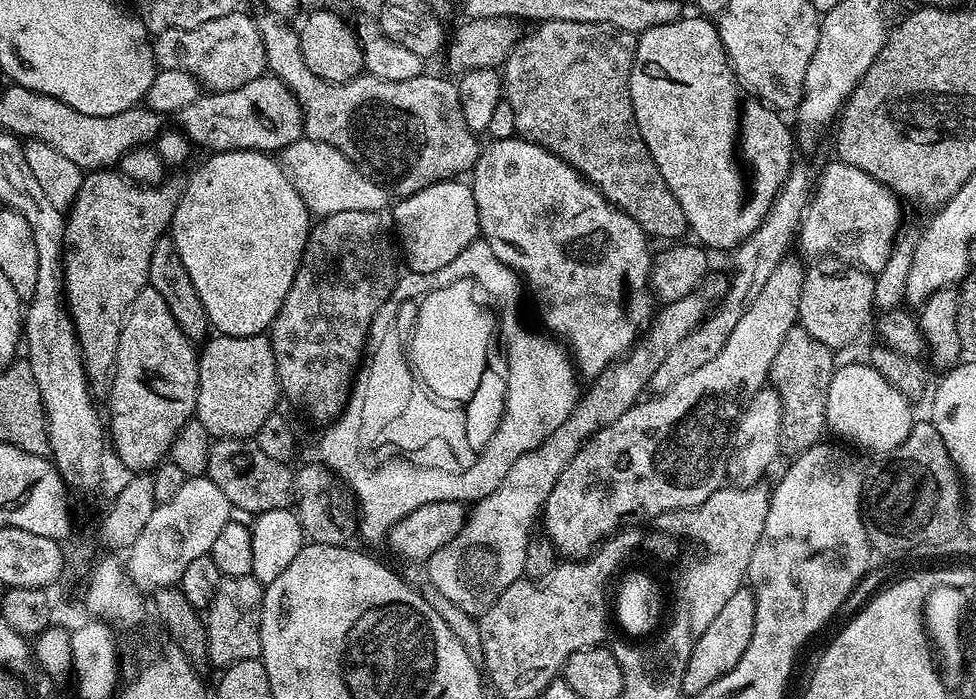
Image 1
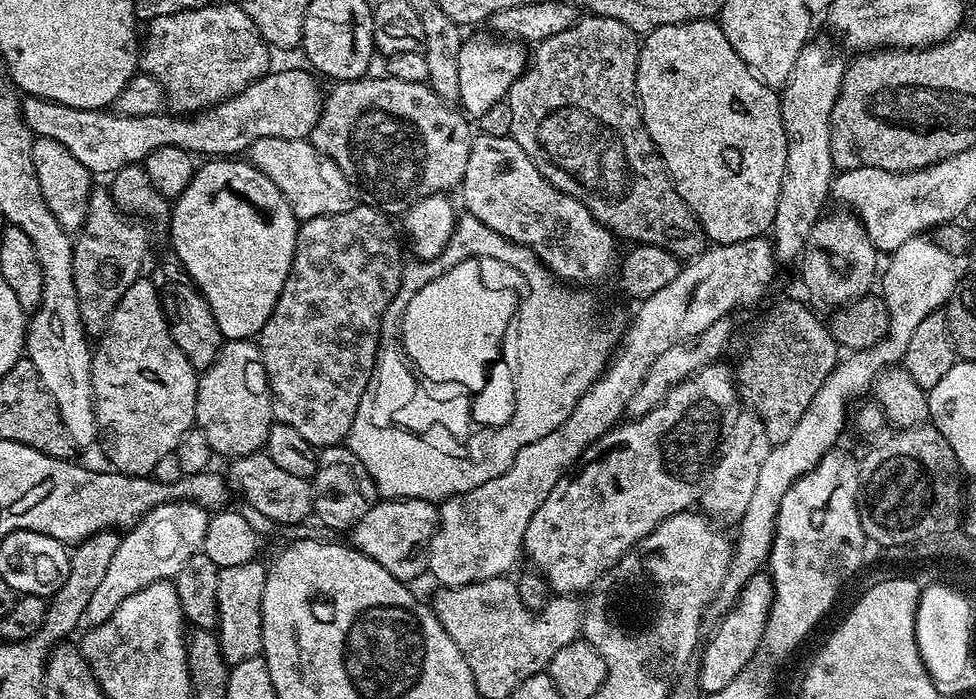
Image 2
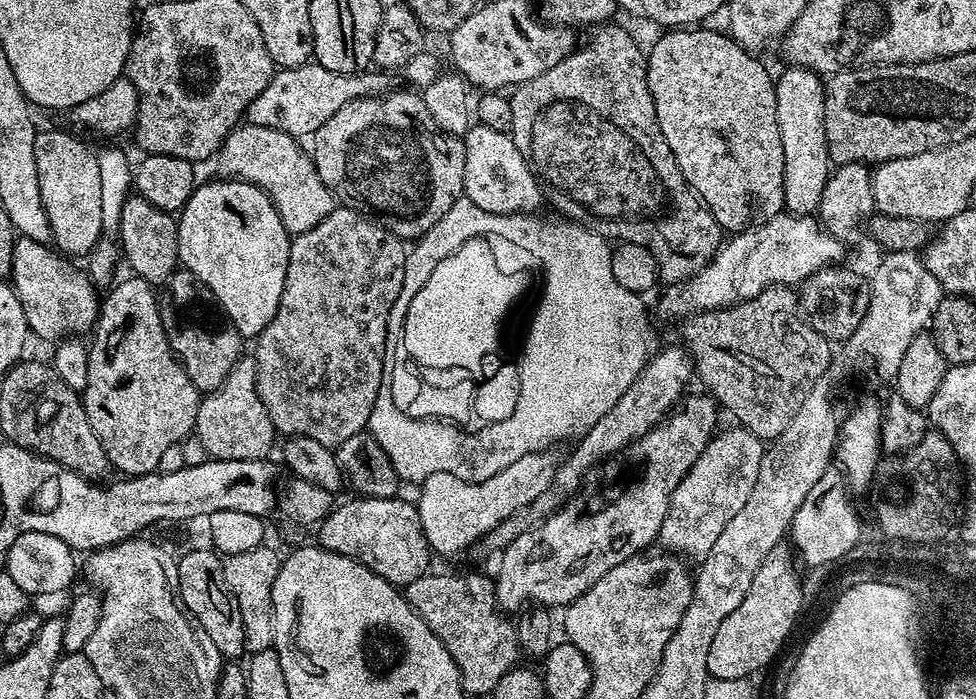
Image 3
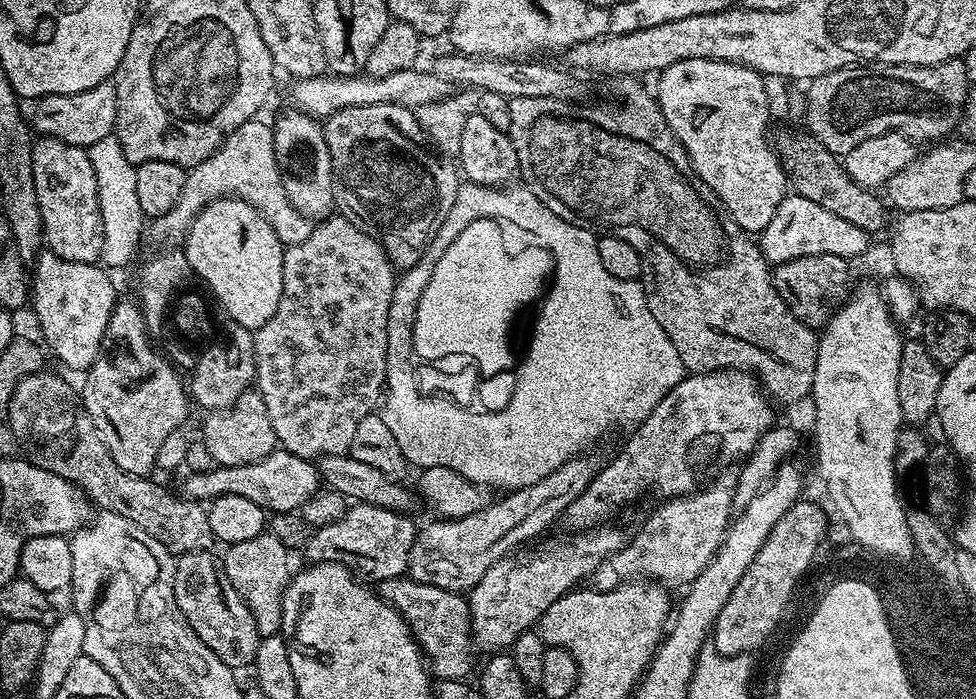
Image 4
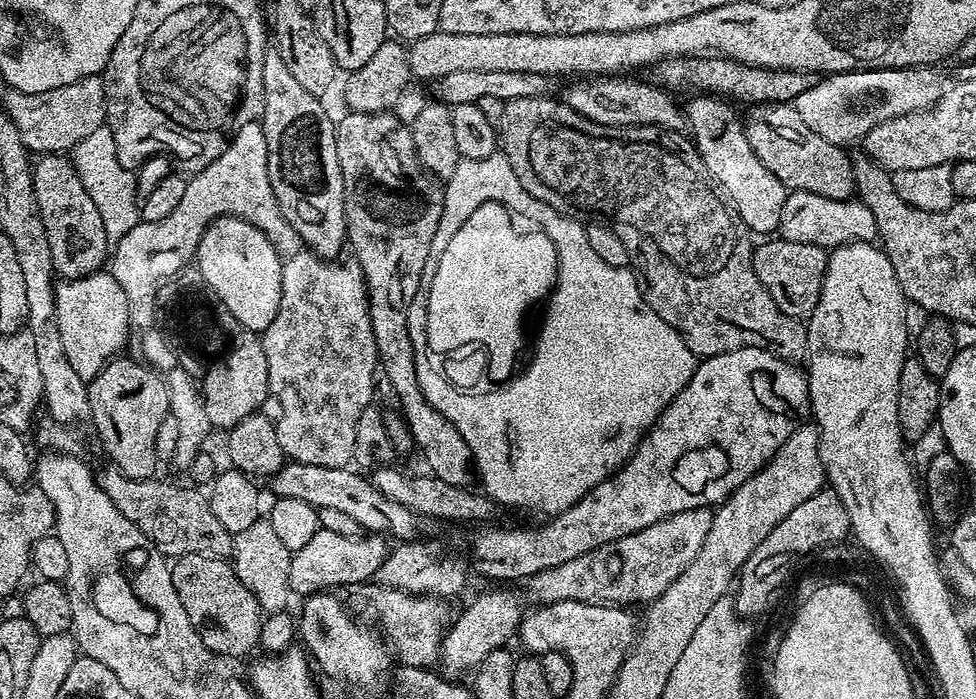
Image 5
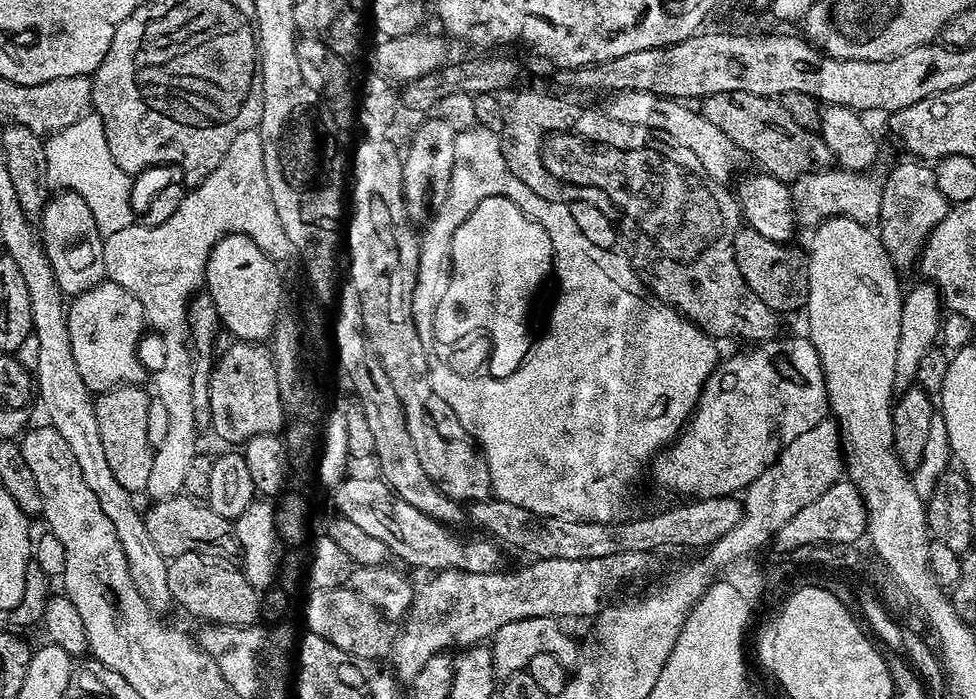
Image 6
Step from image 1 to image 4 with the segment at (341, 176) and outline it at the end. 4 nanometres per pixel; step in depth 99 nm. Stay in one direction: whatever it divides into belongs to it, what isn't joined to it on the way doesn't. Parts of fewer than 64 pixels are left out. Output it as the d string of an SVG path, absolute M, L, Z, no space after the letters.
M257 118L242 122L238 130L234 130L224 139L224 145L217 152L210 154L210 158L206 158L188 172L186 186L182 188L178 202L174 202L174 206L166 214L155 217L154 224L158 235L183 237L194 218L207 204L233 196L236 200L245 200L250 202L250 206L257 208L286 246L306 242L306 238L310 238L313 221L303 216L290 202L284 189L284 175L278 166L272 124L263 124L262 121L263 119Z

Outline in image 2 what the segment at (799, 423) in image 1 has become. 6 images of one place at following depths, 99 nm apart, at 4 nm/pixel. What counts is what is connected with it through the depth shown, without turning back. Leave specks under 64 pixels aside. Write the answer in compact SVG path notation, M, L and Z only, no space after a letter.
M803 299L800 300L780 300L761 318L756 333L748 340L748 356L742 357L740 365L734 368L741 401L759 416L762 426L766 426L766 438L772 445L790 438L794 426L798 426L798 418L802 418L806 406L810 406L814 394L838 363L838 345L829 325L825 321L823 324L816 317L819 315Z

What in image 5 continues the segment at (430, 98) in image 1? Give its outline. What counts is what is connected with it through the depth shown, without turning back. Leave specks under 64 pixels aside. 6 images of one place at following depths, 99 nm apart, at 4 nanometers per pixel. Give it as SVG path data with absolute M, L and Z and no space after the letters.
M349 111L348 116L335 121L336 145L338 146L338 166L342 166L344 179L344 213L348 223L347 243L351 255L364 271L364 285L368 287L368 309L370 310L370 326L374 330L376 354L382 365L382 376L388 379L394 395L400 399L399 411L405 424L412 431L413 445L424 455L428 463L427 471L433 476L442 478L442 482L450 482L450 486L463 488L474 480L472 451L466 446L466 440L458 434L458 430L442 414L438 414L430 402L424 397L424 386L421 373L414 362L414 346L410 342L410 334L406 326L406 314L414 294L422 287L426 258L430 258L430 245L434 243L434 233L438 230L438 221L442 218L444 202L444 184L432 173L427 172L421 164L412 129L391 111L365 112Z

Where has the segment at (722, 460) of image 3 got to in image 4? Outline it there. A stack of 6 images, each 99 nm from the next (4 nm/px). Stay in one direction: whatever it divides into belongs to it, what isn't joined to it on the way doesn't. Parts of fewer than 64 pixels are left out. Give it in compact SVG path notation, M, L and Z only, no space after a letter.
M709 483L707 486L709 488L704 488L701 492L696 492L696 490L689 491L686 496L674 496L671 500L663 501L659 506L661 508L656 508L648 516L648 521L640 528L640 533L636 537L629 539L625 543L622 550L615 552L610 558L606 558L596 569L592 572L590 577L591 587L596 588L599 592L605 592L606 590L614 590L619 584L627 584L629 580L654 580L657 584L663 584L665 588L669 590L675 590L675 588L680 588L679 590L687 589L688 585L692 581L698 578L698 574L702 574L702 570L712 561L712 555L719 550L720 543L724 540L724 535L728 533L728 526L730 521L734 516L734 488L731 483L728 484L712 484Z

